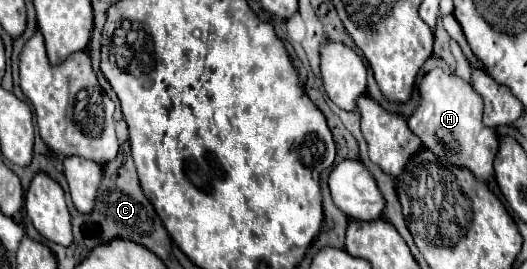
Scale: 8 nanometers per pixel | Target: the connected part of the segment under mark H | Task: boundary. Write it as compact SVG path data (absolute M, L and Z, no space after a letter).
M435 68L435 70L427 72L419 84L419 106L407 118L407 122L409 122L411 132L421 138L423 146L433 150L439 158L445 158L445 162L469 168L481 182L493 176L493 160L497 154L499 136L493 128L487 128L483 124L483 102L481 102L481 96L473 90L473 86L469 82L461 80L455 74L447 74L443 68Z

